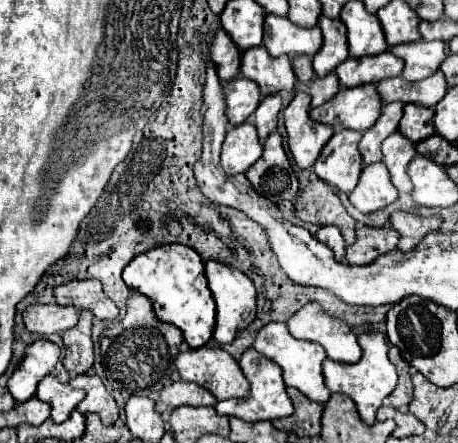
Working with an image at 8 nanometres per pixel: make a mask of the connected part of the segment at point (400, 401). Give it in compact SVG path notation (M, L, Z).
M394 345L390 347L388 357L390 357L390 361L396 365L396 369L398 369L398 385L396 385L396 389L390 393L388 403L390 403L392 407L396 407L396 409L404 409L404 407L410 405L412 393L414 393L414 389L412 389L412 379L410 379L410 365L400 357L400 351L398 351Z

